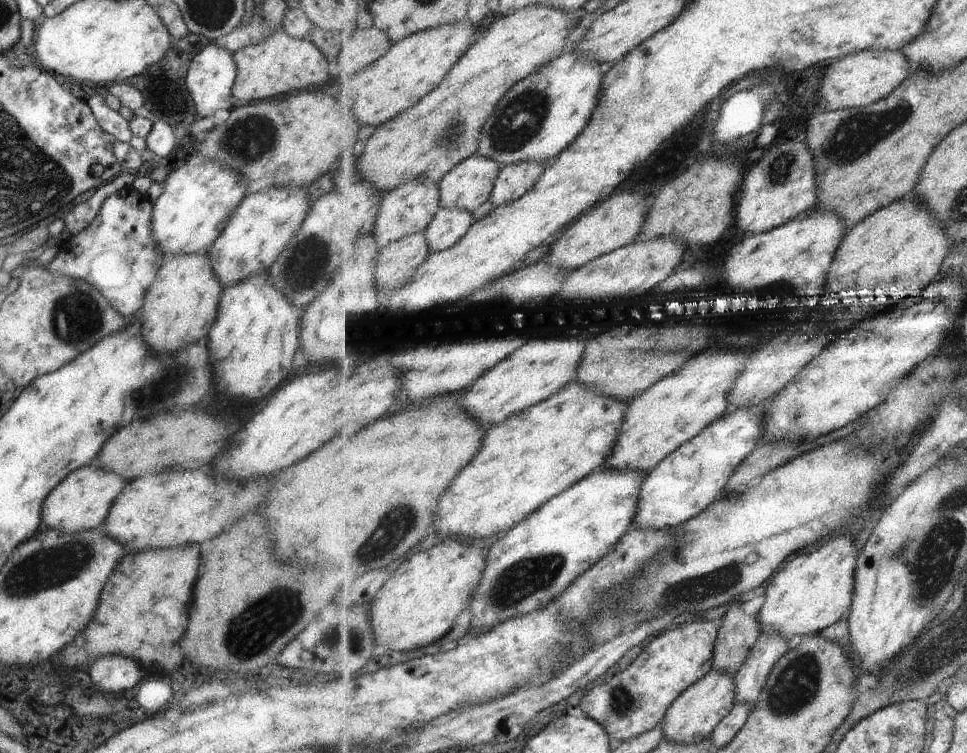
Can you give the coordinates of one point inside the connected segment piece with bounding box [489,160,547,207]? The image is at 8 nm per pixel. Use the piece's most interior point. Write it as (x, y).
(515, 181)

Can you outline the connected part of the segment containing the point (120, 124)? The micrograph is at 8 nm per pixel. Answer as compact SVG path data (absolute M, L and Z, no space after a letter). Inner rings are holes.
M104 93L84 96L86 103L91 109L97 124L107 133L113 135L116 141L128 142L132 132L129 130L128 122L111 108L103 103Z

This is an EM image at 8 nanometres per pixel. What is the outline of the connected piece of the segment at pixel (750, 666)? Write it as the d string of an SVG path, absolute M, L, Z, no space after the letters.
M761 635L750 658L736 672L735 704L754 705L764 691L769 673L789 652L789 639L779 635Z

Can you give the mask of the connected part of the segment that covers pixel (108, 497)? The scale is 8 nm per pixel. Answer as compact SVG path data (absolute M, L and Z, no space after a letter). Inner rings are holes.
M85 464L77 470L72 470L47 496L41 503L41 522L56 531L62 533L76 533L98 527L102 524L104 516L107 514L112 500L119 494L123 486L120 476L109 471L99 472L99 467L95 464Z

